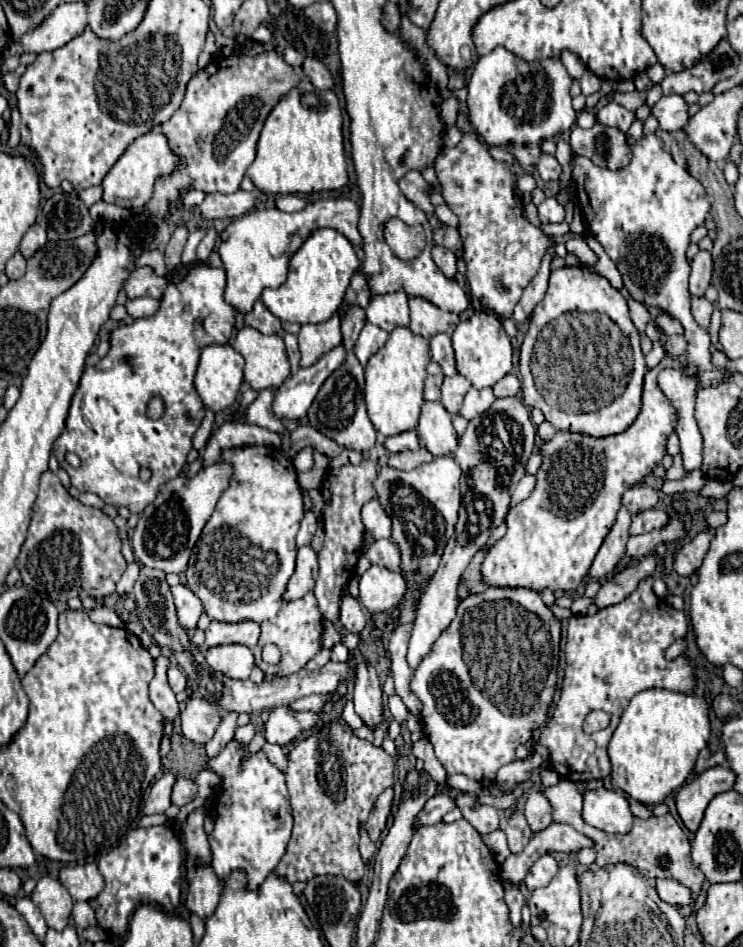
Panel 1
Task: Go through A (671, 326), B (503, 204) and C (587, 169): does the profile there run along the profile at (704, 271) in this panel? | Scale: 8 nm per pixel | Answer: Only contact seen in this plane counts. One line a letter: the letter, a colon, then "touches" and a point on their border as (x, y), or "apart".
A: apart
B: apart
C: touches (688, 280)

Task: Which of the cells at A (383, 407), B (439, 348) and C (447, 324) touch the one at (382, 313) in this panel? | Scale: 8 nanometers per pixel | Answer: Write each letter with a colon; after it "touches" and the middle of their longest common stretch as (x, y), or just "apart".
A: touches (398, 327)
B: apart
C: touches (409, 312)

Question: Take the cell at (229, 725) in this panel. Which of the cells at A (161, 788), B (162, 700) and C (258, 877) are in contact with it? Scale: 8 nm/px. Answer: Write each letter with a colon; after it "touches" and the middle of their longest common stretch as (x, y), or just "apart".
A: apart
B: apart
C: touches (221, 750)

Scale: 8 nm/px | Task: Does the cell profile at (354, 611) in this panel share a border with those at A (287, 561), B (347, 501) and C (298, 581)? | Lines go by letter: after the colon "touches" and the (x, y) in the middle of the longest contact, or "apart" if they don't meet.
A: apart
B: touches (339, 607)
C: apart

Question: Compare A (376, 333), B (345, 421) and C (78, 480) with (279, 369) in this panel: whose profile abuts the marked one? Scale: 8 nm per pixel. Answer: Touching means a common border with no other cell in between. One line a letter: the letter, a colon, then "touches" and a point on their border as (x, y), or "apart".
A: apart
B: apart
C: touches (233, 336)

